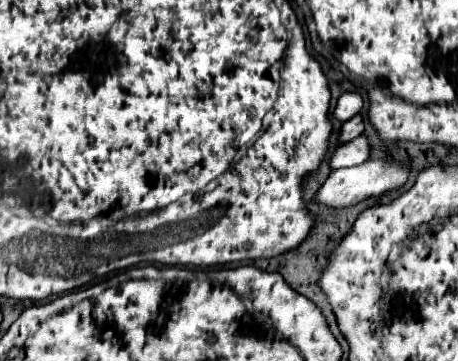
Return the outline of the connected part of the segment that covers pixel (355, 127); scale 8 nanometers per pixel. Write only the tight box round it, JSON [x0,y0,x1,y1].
[338,115,364,143]

